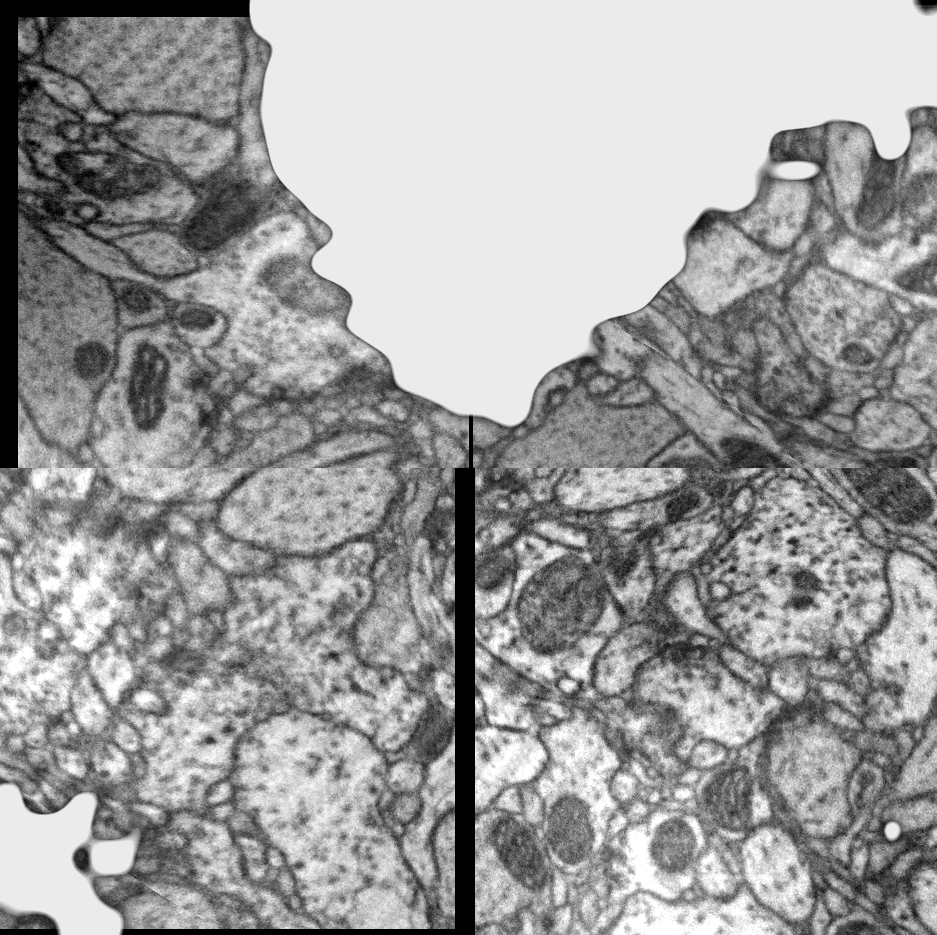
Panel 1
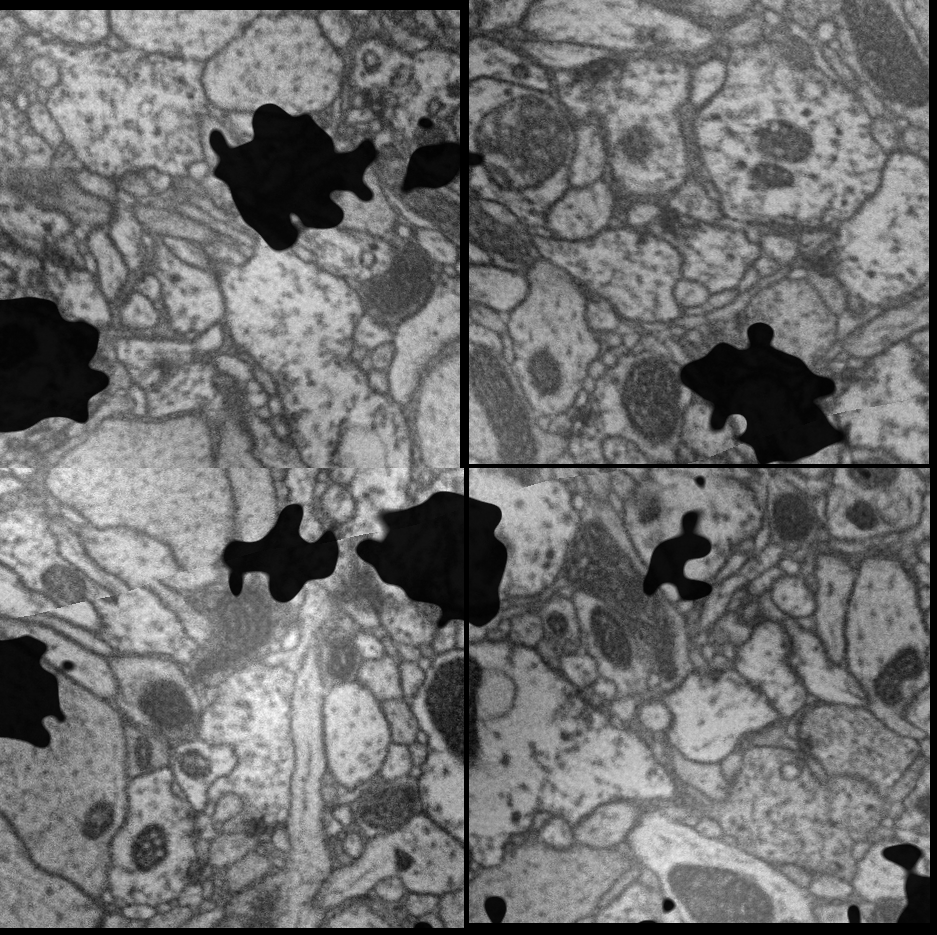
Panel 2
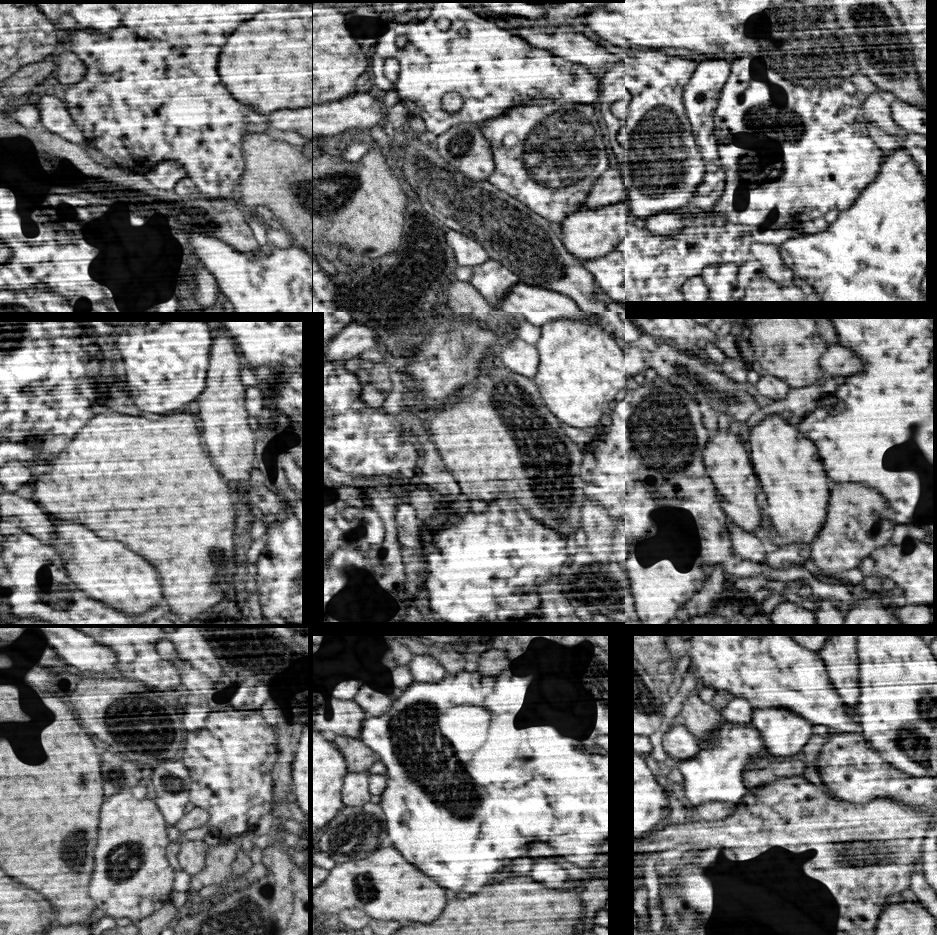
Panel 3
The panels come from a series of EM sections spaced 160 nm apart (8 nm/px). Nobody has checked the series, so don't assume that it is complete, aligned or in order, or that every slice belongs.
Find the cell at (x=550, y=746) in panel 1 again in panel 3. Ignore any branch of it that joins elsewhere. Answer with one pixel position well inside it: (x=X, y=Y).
(x=581, y=372)

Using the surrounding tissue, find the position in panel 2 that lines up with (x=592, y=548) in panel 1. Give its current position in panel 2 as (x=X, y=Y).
(x=551, y=86)

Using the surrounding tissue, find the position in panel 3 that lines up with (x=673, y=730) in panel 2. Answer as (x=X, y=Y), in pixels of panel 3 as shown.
(x=688, y=759)

